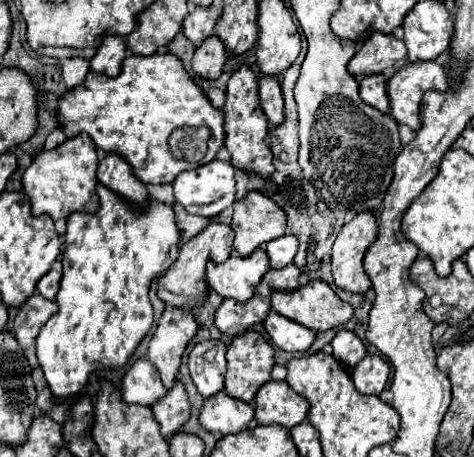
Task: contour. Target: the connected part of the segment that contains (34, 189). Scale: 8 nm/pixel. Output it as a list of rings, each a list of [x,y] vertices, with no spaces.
[[[81,133],[73,139],[67,139],[53,151],[43,151],[23,173],[23,191],[31,199],[31,209],[35,217],[49,215],[53,221],[67,219],[75,211],[95,213],[99,209],[97,199],[97,151],[95,143],[87,133]]]

